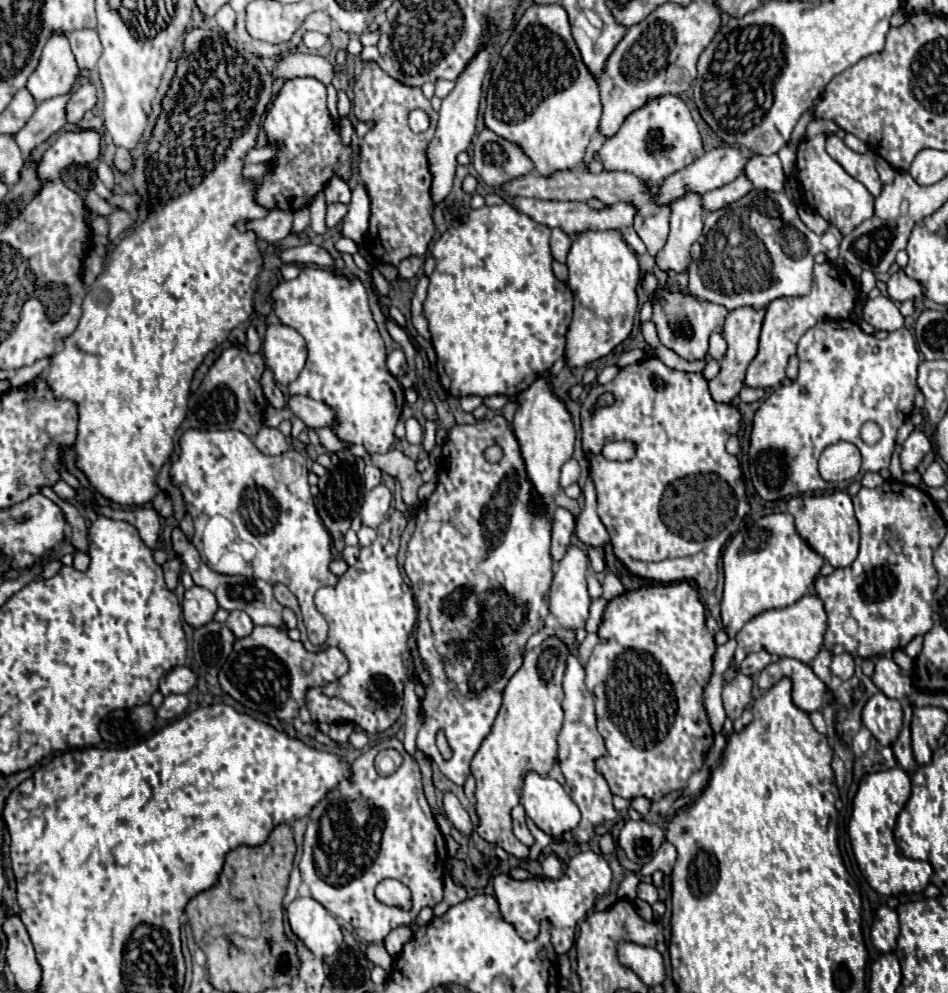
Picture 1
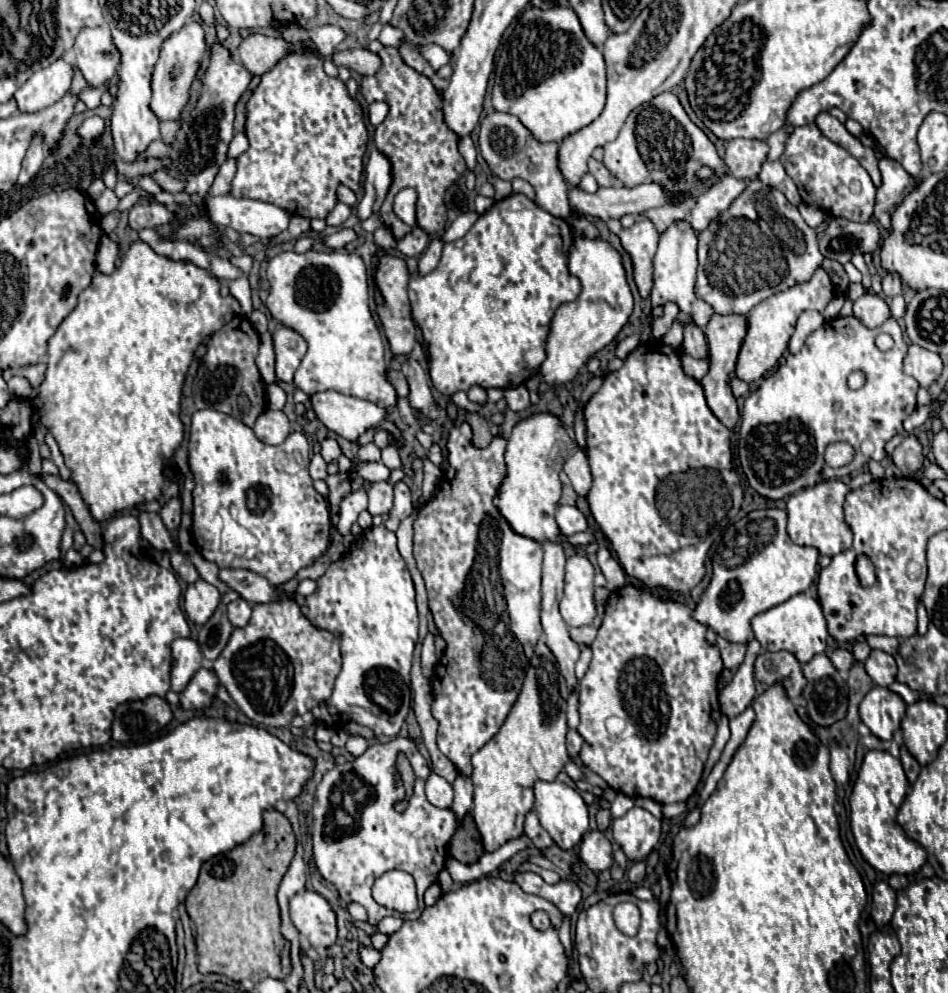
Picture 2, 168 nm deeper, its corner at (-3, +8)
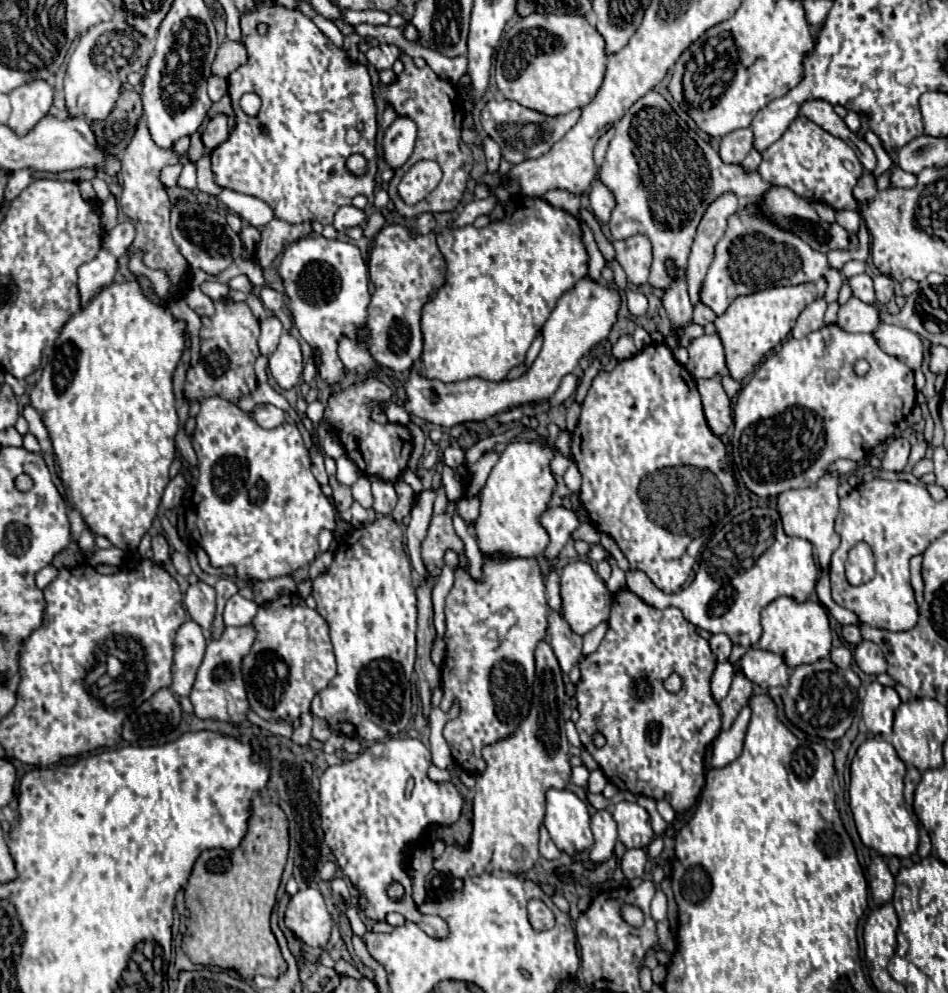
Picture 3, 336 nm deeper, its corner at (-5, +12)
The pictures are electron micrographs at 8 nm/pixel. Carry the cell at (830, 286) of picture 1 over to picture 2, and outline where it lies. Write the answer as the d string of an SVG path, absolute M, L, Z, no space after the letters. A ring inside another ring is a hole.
M821 265L815 271L815 275L811 277L811 281L793 285L787 291L771 295L769 299L761 301L755 309L751 309L747 313L747 323L749 323L747 337L745 337L743 349L741 349L739 359L737 359L737 377L743 379L743 381L747 381L747 383L751 383L751 381L759 381L763 375L767 375L771 369L775 369L777 363L779 363L779 359L787 351L787 343L789 343L789 337L795 331L797 317L803 311L807 311L807 309L823 311L827 307L827 303L835 295L833 289L835 289L835 285L833 285L829 273L825 271L825 267Z

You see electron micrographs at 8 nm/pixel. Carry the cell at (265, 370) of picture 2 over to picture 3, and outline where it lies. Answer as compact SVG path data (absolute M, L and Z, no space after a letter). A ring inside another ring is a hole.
M269 317L269 319L265 319L265 321L261 323L259 349L261 349L261 353L263 353L265 357L269 357L269 355L275 351L281 333L283 333L283 325L281 325L281 321L279 321L277 317Z

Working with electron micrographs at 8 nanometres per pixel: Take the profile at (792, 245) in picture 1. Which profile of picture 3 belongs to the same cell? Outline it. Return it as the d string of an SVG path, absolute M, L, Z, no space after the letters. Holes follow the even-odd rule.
M745 205L729 219L727 233L715 247L715 259L703 281L701 301L709 305L715 315L723 315L731 301L739 295L751 295L777 285L815 283L825 277L829 271L827 267L829 263L825 253L813 251L799 237L775 227L767 217L759 215L755 207Z

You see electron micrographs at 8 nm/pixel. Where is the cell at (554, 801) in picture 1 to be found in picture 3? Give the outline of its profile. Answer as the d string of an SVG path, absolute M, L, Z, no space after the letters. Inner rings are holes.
M551 789L547 793L547 813L543 825L561 851L577 853L593 847L589 819L585 803L575 793L567 789Z

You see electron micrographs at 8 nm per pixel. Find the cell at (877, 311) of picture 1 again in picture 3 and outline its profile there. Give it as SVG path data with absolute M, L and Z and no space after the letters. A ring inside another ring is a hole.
M851 297L845 305L839 307L837 325L849 333L871 333L879 327L879 311L875 305L867 305Z

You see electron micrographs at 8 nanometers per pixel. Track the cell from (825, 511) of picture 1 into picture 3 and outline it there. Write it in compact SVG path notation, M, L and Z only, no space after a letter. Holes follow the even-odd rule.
M866 457L859 462L839 459L839 461L833 463L833 473L827 473L825 477L821 477L813 487L807 487L807 489L789 489L785 493L779 493L779 497L777 497L777 511L781 513L781 521L783 521L785 533L791 535L791 537L807 539L813 545L813 549L815 549L815 555L819 559L821 569L829 567L829 557L831 557L831 553L839 545L839 535L833 529L835 517L839 513L839 497L837 497L839 477L845 475L845 473L851 473L857 468L863 468L867 464L868 460Z

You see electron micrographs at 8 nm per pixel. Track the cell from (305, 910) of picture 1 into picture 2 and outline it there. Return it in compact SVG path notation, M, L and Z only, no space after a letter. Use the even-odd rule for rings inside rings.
M297 893L289 903L289 913L295 929L313 947L331 947L337 941L335 913L319 893Z

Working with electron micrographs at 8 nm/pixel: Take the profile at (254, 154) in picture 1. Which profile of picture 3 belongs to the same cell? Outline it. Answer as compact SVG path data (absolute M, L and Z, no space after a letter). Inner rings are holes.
M203 155L197 161L197 187L199 191L207 193L207 195L217 195L223 189L213 181L213 171L211 171L211 159L209 155Z

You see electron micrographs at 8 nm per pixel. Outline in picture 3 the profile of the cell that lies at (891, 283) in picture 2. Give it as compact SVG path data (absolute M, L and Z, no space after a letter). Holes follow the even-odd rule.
M877 275L875 279L875 299L877 303L885 305L893 299L893 279L887 275Z

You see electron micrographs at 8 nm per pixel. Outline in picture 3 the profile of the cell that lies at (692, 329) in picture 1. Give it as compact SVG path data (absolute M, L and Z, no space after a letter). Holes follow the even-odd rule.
M693 339L689 345L689 363L685 365L695 379L711 379L725 371L725 353L721 339Z

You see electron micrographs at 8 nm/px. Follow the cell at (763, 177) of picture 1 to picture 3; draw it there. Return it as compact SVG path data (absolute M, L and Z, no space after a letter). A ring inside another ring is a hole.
M737 129L721 139L719 155L725 163L741 163L751 149L753 149L751 129Z

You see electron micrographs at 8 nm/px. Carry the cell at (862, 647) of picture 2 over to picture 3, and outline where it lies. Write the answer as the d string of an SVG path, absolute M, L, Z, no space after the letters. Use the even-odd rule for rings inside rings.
M843 625L843 627L841 627L841 635L843 635L843 639L845 639L851 647L855 647L855 645L861 641L861 633L859 633L859 627L857 627L857 625Z

